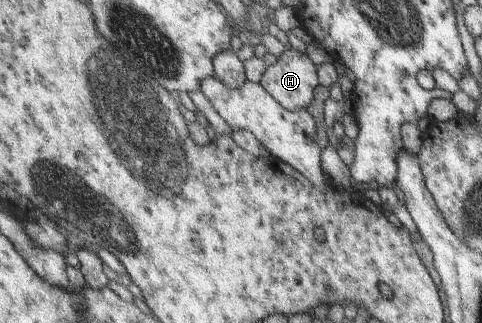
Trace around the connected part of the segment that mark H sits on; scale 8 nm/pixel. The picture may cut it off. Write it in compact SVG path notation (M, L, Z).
M290 49L264 70L259 84L283 108L294 111L311 102L317 79L317 68L307 60L307 55Z

